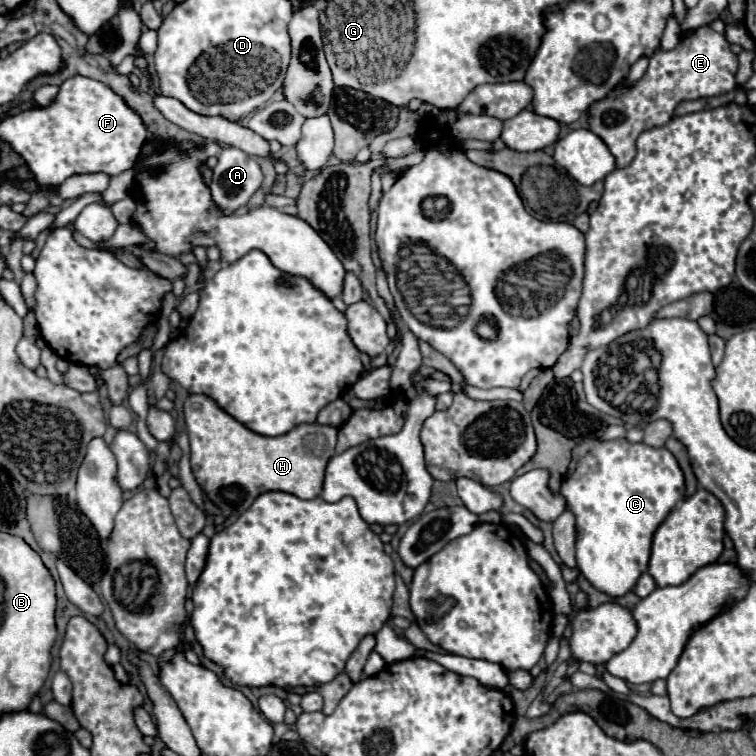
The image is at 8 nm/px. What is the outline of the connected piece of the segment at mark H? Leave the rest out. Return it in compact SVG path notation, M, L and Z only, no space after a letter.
M190 395L186 399L184 419L190 435L192 473L204 497L220 509L228 513L244 511L266 491L284 491L300 499L314 499L320 495L326 463L334 455L334 427L312 423L298 425L280 437L264 437L246 429L206 395Z

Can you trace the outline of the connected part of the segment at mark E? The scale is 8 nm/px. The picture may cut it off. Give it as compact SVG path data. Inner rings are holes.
M700 27L680 37L680 43L672 51L658 49L644 77L634 89L618 87L606 99L590 107L590 129L596 133L616 159L616 167L622 169L632 163L636 155L636 139L640 133L666 125L674 115L674 107L686 99L714 97L734 89L734 77L738 71L738 59L730 51L730 43L710 27Z

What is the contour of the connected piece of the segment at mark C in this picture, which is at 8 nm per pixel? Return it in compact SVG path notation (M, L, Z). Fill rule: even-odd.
M590 439L572 451L572 463L560 493L566 497L570 511L576 515L576 563L580 575L610 597L624 597L634 589L638 575L648 569L654 531L672 507L684 499L684 475L674 455L666 449L654 449L644 443L628 443L626 439Z

